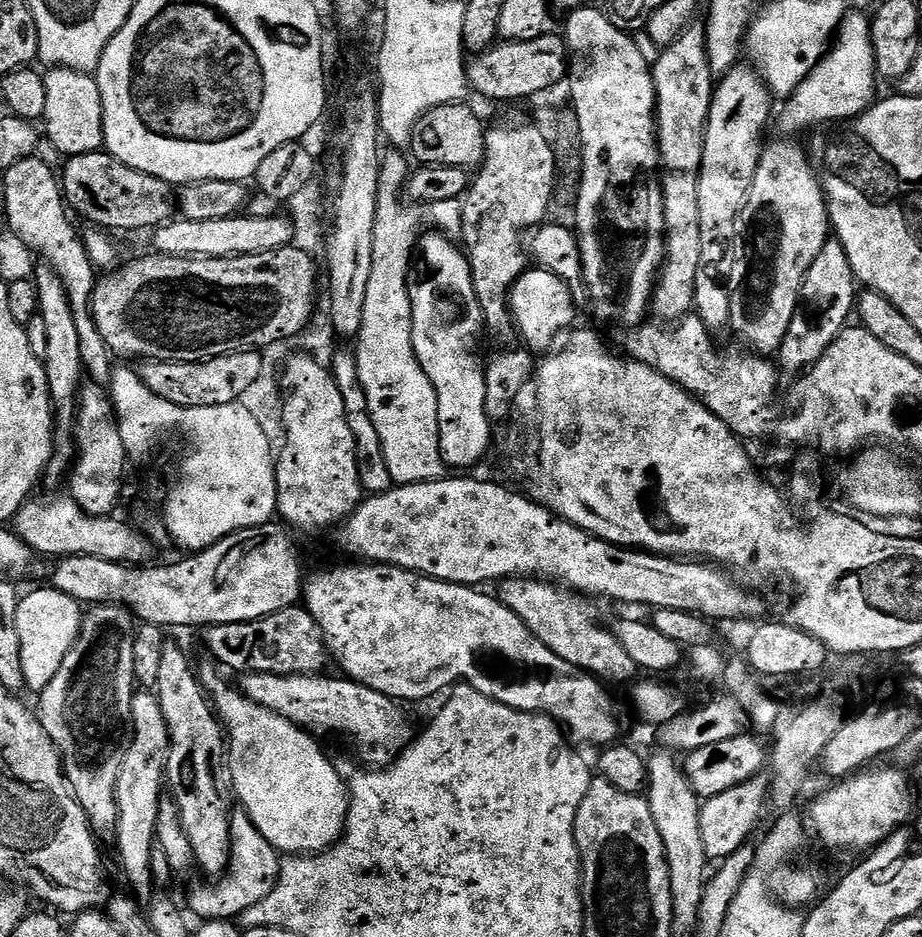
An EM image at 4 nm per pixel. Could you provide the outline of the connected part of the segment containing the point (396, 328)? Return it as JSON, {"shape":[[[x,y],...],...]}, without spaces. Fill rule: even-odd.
{"shape":[[[388,147],[383,149],[380,157],[374,222],[374,263],[366,290],[366,306],[362,306],[360,335],[354,346],[357,370],[365,388],[369,414],[379,426],[404,424],[408,416],[432,418],[436,414],[436,391],[414,354],[412,341],[412,307],[408,282],[418,232],[412,228],[400,228],[400,220],[396,217],[400,212],[400,196],[402,200],[410,175],[406,156],[405,160],[398,149]]]}

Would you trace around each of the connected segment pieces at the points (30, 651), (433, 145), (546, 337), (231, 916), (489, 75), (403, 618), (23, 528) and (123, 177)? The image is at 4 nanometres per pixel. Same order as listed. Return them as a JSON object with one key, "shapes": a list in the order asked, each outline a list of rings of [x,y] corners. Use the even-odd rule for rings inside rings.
{"shapes":[[[[45,586],[37,592],[21,595],[18,606],[18,634],[22,641],[22,674],[24,687],[32,694],[38,694],[58,674],[70,646],[80,633],[84,621],[84,612],[80,601],[62,594],[58,589]]],[[[457,102],[443,104],[437,108],[431,108],[414,126],[412,131],[412,143],[410,156],[417,165],[427,166],[454,166],[465,170],[475,169],[484,163],[484,133],[486,124],[476,117],[472,108],[467,108],[467,103]]],[[[539,266],[525,270],[520,275],[516,285],[512,287],[510,303],[516,330],[533,353],[547,353],[557,343],[556,335],[573,327],[572,319],[576,316],[577,301],[572,291],[562,282],[562,278],[558,278],[553,272],[545,272]]],[[[243,810],[233,811],[232,822],[232,862],[226,875],[217,879],[213,888],[192,888],[188,892],[188,908],[201,921],[235,921],[250,906],[258,906],[274,890],[280,876],[281,853],[276,850],[255,828],[254,822]]],[[[545,34],[542,38],[534,38],[534,42],[497,42],[484,52],[473,55],[467,61],[466,71],[468,83],[473,93],[485,96],[488,100],[528,100],[539,92],[548,92],[555,84],[563,85],[570,71],[570,53],[563,35]]],[[[348,563],[352,564],[332,566],[332,574],[321,571],[302,588],[303,607],[308,609],[314,622],[318,622],[329,657],[340,663],[339,671],[347,679],[370,690],[378,690],[378,694],[386,694],[397,702],[428,700],[443,688],[448,690],[463,682],[471,684],[478,694],[486,694],[491,700],[520,712],[551,716],[577,745],[607,746],[621,739],[616,704],[604,689],[607,687],[591,672],[570,666],[570,662],[558,658],[554,650],[538,642],[522,618],[518,618],[518,614],[514,614],[514,610],[506,607],[495,595],[487,596],[476,586],[447,584],[418,572],[407,572],[405,568],[396,568],[392,564]],[[479,652],[497,652],[504,656],[508,665],[501,670],[500,680],[480,669],[476,661]]],[[[71,495],[56,496],[53,500],[29,499],[27,504],[21,506],[14,517],[14,531],[23,538],[41,557],[63,558],[66,556],[93,556],[102,558],[106,562],[127,564],[129,566],[148,566],[153,563],[152,555],[157,555],[158,549],[144,536],[139,527],[131,528],[128,524],[116,520],[112,516],[91,516],[72,500]]],[[[107,150],[69,156],[63,163],[62,191],[69,209],[77,217],[80,215],[89,220],[92,223],[89,225],[97,229],[117,228],[120,232],[140,232],[143,228],[155,230],[177,215],[178,196],[173,185],[154,174],[126,166]]]]}

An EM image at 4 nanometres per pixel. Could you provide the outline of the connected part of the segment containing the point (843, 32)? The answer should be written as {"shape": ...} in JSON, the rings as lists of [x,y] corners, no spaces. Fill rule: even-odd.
{"shape":[[[855,10],[849,11],[840,23],[834,43],[824,53],[824,59],[816,63],[814,70],[810,70],[808,77],[787,97],[785,104],[788,105],[780,116],[780,124],[788,132],[804,132],[807,128],[816,130],[821,126],[836,126],[852,120],[872,107],[877,99],[876,80],[878,73],[871,19]]]}

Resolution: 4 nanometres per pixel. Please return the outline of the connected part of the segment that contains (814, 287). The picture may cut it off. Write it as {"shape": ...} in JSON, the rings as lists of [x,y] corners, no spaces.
{"shape":[[[829,238],[822,250],[818,250],[814,266],[806,270],[806,278],[800,287],[800,307],[796,309],[790,330],[786,330],[786,338],[780,344],[779,367],[795,374],[811,368],[849,323],[848,315],[853,315],[857,303],[858,281],[850,266],[850,258],[846,258],[846,250],[840,240]]]}

